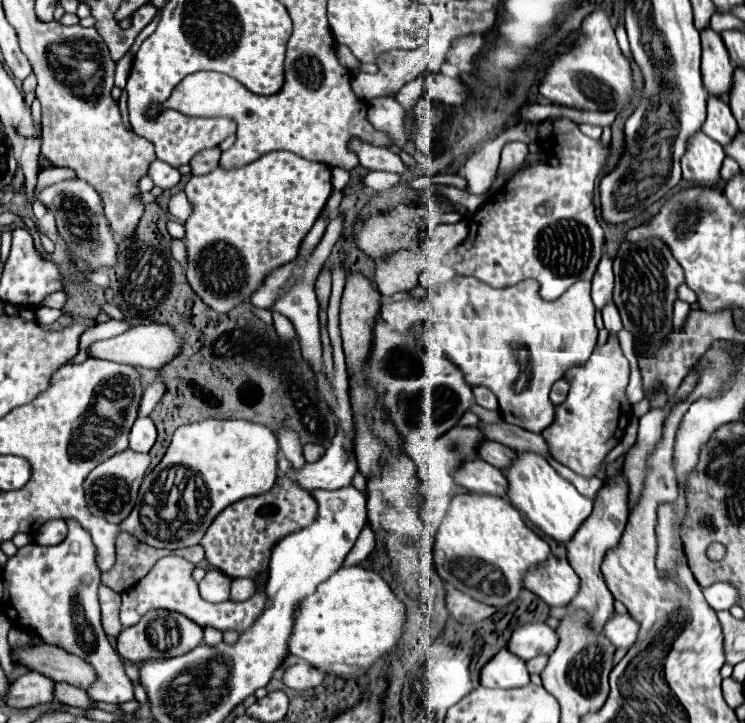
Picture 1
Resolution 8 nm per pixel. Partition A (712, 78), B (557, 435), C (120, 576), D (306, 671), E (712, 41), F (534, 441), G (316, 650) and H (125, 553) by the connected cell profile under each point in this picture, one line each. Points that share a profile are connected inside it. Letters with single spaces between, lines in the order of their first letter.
A E
B
C H
D
F
G

